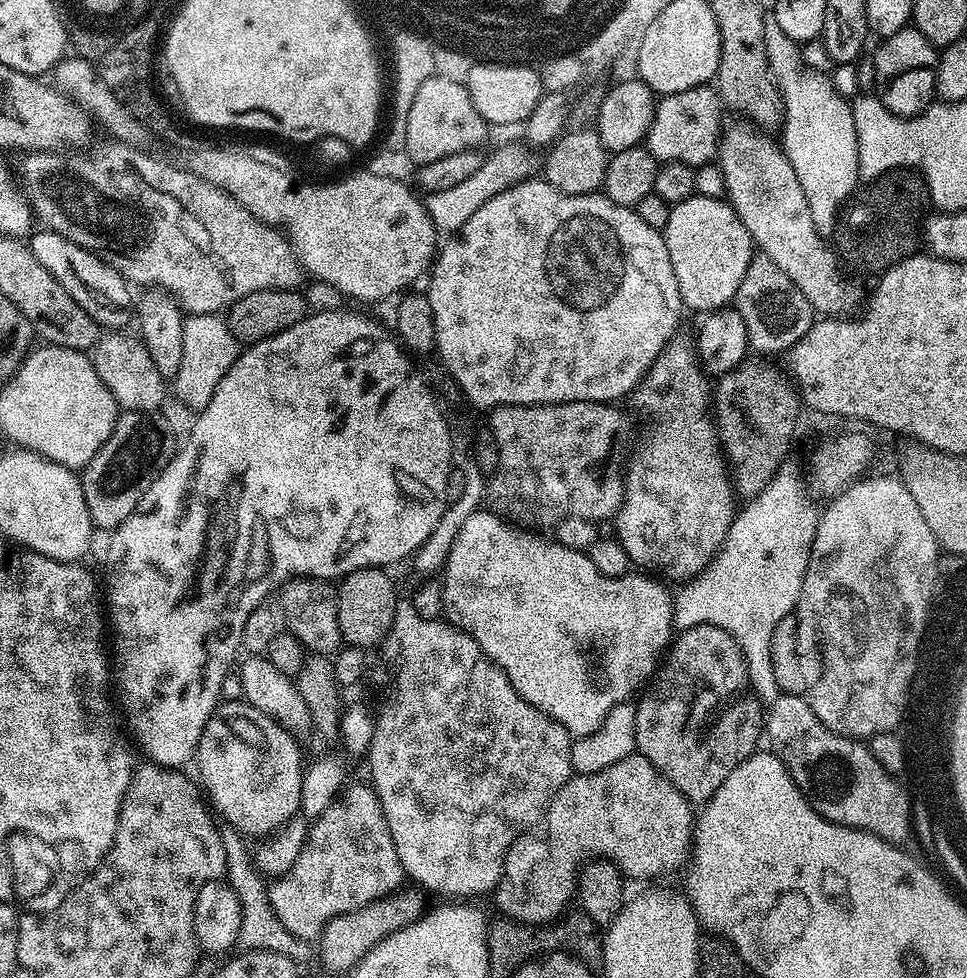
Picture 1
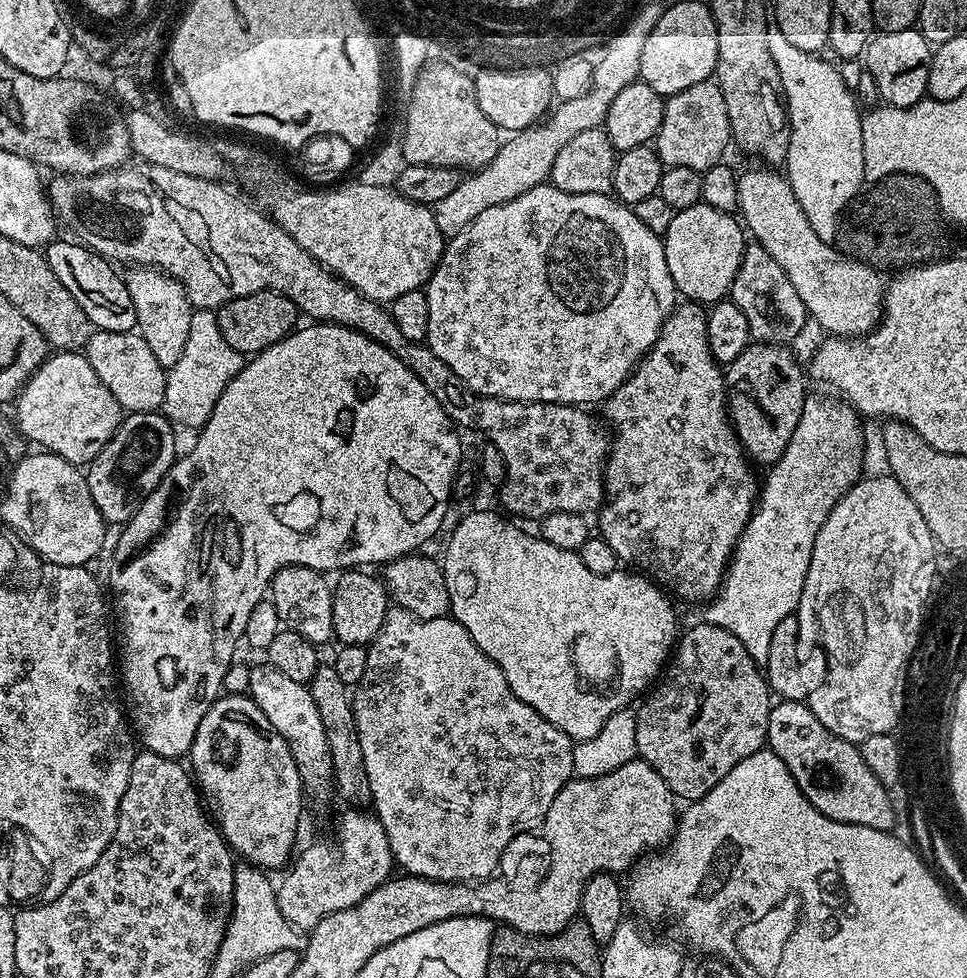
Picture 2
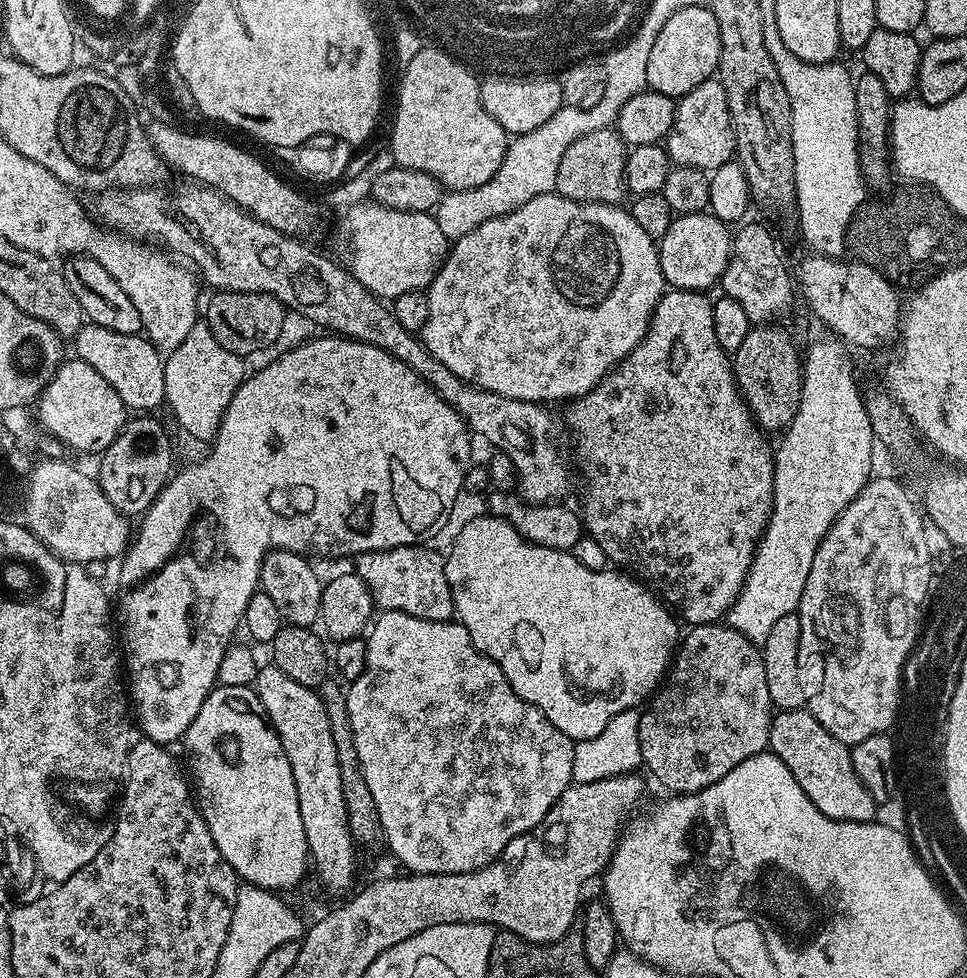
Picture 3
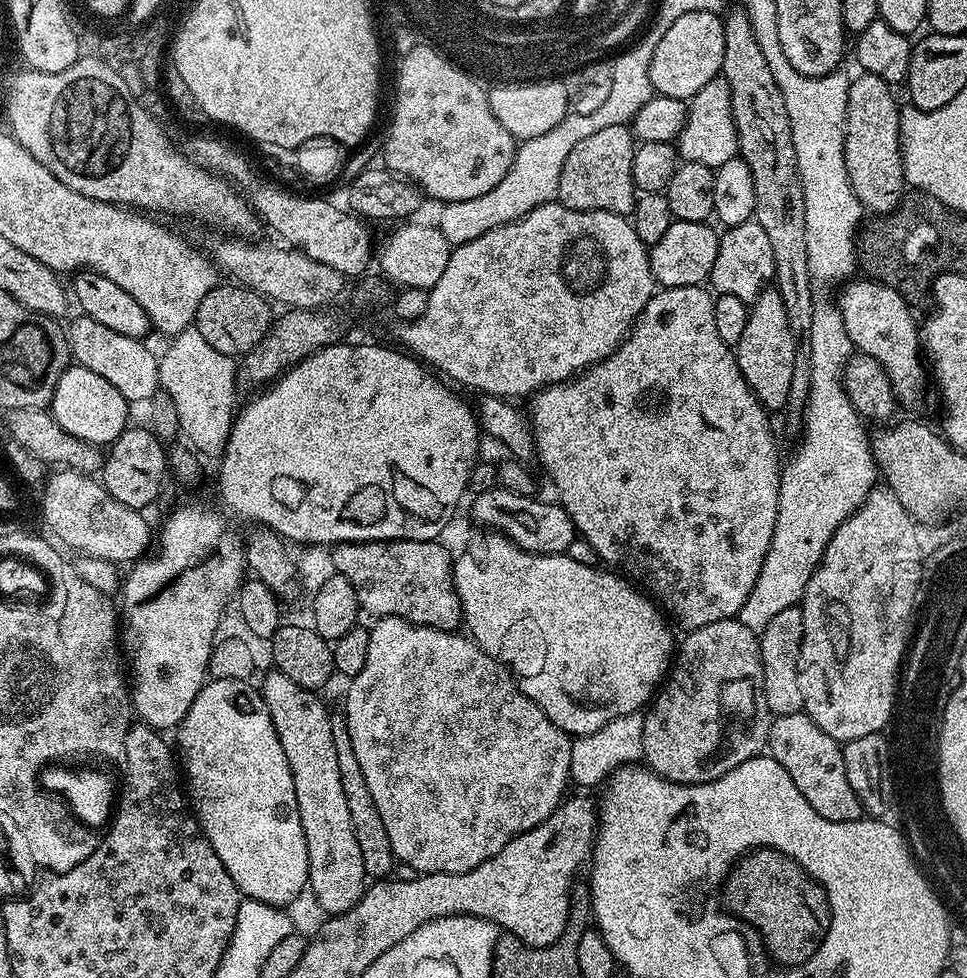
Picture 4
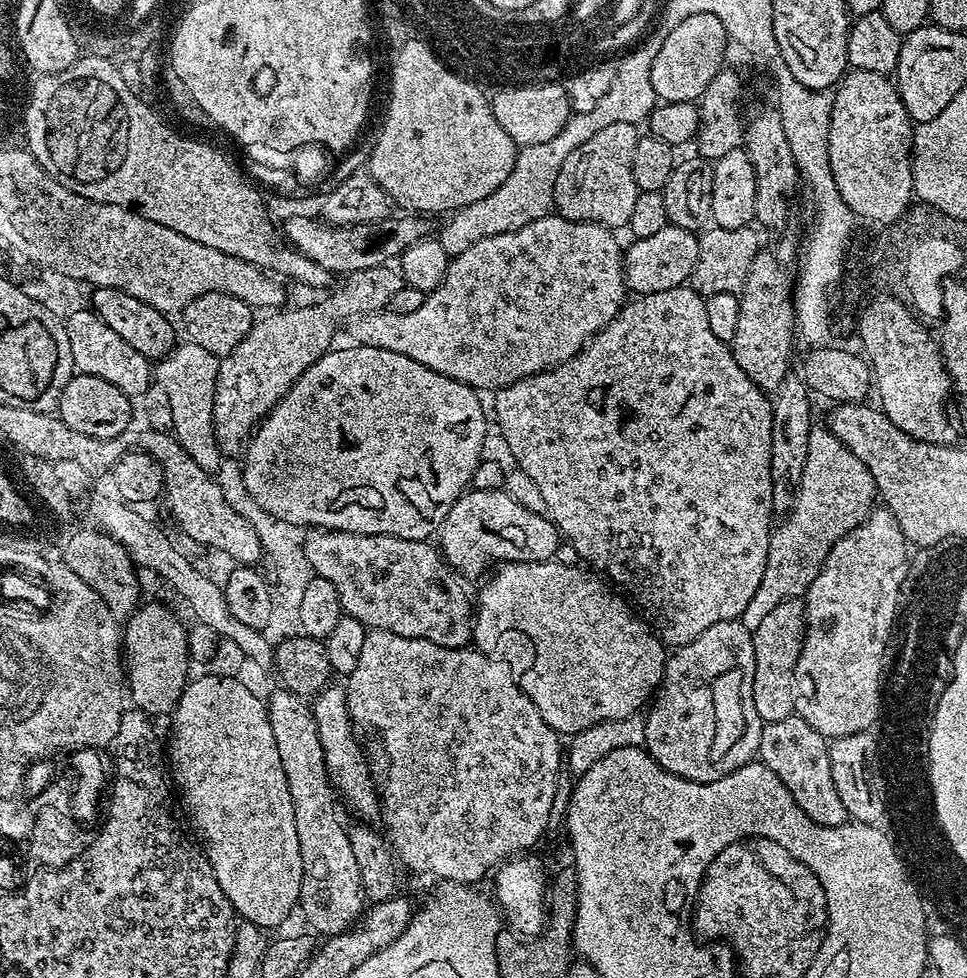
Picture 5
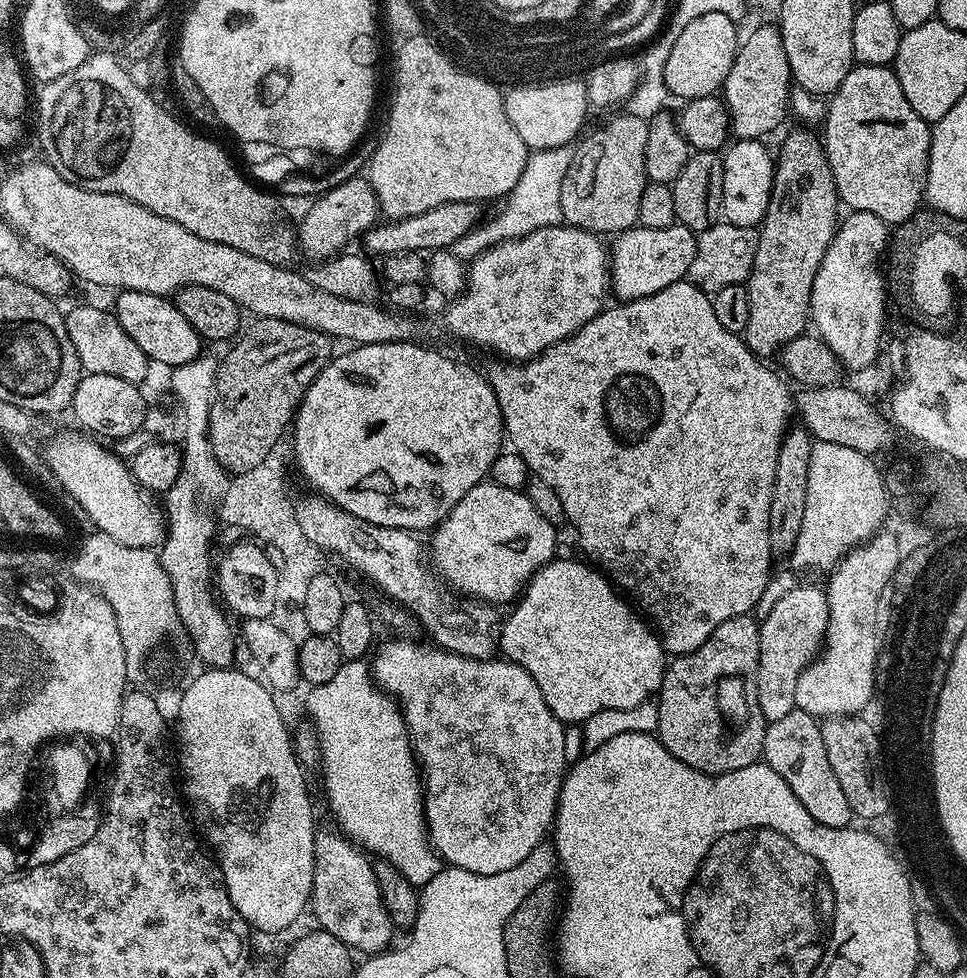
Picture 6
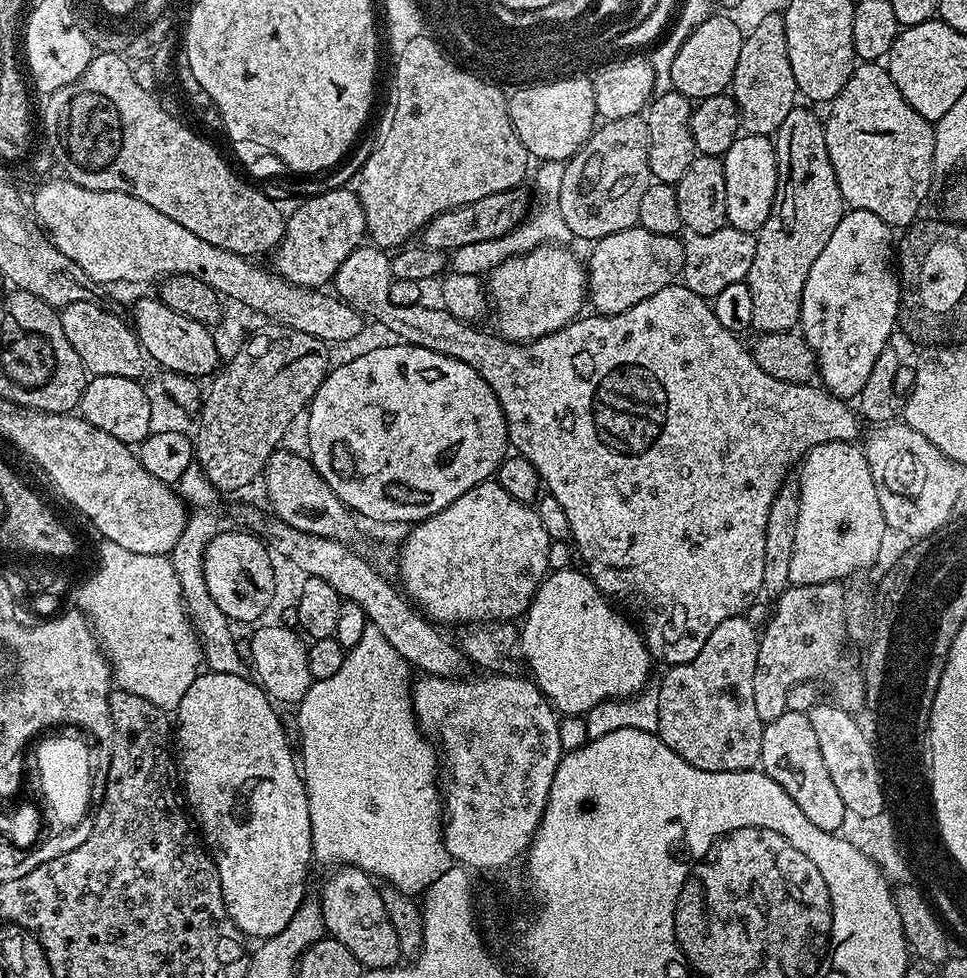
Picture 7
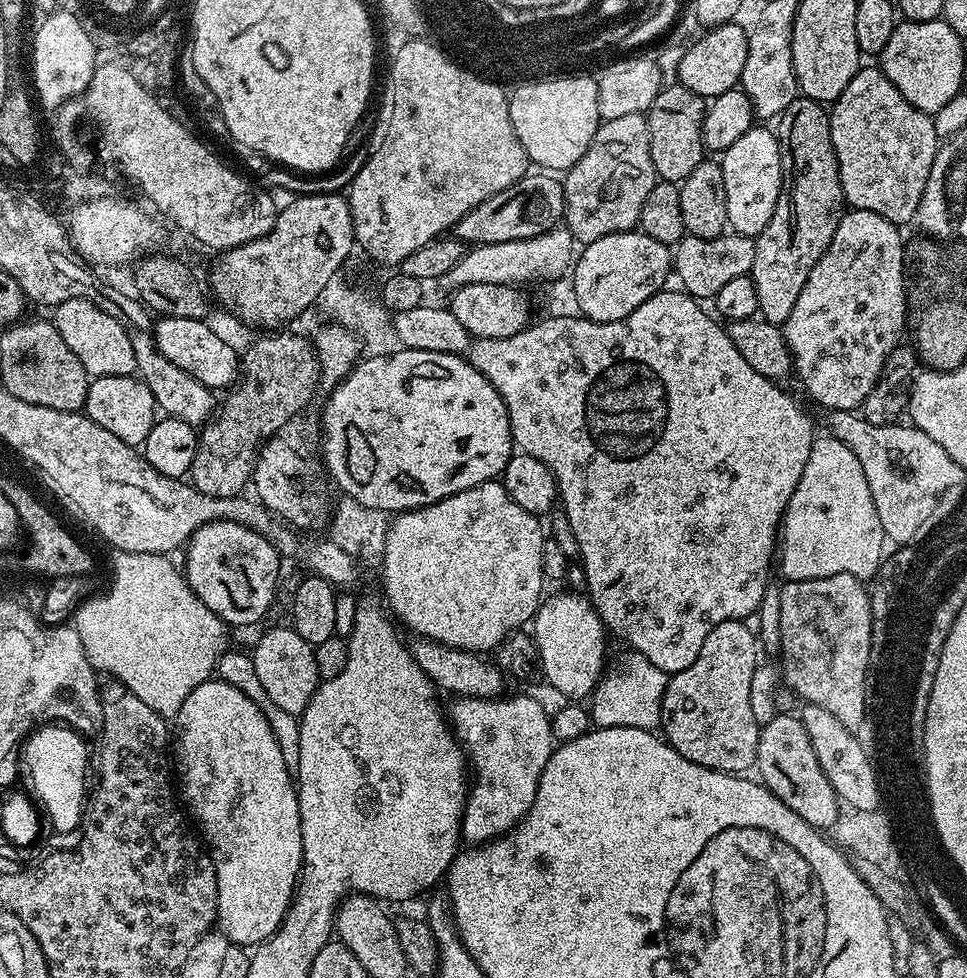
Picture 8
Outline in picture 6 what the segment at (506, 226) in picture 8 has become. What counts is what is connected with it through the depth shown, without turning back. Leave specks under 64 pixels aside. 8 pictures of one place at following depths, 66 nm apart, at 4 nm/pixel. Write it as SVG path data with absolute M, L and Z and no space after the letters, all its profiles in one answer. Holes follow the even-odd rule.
M474 200L442 202L434 206L434 210L426 210L426 214L414 214L402 220L377 223L362 236L365 248L363 251L372 258L385 258L401 255L403 252L431 254L437 250L451 249L452 244L462 238L462 234L470 234L470 230L474 230L476 225L485 219L486 212L480 208L483 207Z

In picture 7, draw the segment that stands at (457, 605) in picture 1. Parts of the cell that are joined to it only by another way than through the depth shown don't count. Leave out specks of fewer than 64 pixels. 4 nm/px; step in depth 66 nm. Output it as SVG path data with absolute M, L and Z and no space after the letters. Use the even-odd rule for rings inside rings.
M569 566L557 572L549 571L544 577L532 604L522 617L524 625L519 625L518 652L523 663L524 660L528 663L536 687L548 697L557 713L564 715L565 712L568 716L580 718L598 706L598 702L622 700L644 691L649 683L648 675L652 672L654 657L648 651L639 627L631 619L623 620L619 616L621 613L608 597L602 595L598 586L594 586L587 571L575 572L574 569L575 567Z

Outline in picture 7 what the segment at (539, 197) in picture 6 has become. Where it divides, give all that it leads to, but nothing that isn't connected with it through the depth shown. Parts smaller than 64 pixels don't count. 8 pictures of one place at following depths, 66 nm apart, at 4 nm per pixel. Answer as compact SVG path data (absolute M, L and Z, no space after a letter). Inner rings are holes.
M546 160L539 165L536 172L536 192L544 199L544 205L524 217L515 228L498 238L486 238L484 242L473 242L470 246L457 248L450 256L451 271L458 274L474 274L483 277L491 273L504 260L512 256L520 256L524 252L532 252L543 244L559 244L568 246L573 243L574 237L570 226L566 226L566 218L560 213L560 191L562 190L562 174L564 164L558 160Z

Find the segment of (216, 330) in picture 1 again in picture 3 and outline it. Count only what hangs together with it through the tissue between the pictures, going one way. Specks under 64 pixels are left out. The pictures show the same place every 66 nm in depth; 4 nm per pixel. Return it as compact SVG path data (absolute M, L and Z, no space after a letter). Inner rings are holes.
M197 322L186 334L178 350L167 353L164 360L164 399L172 407L172 416L180 428L190 430L199 440L208 442L216 435L218 426L230 406L230 398L246 378L245 357L221 346L207 323Z

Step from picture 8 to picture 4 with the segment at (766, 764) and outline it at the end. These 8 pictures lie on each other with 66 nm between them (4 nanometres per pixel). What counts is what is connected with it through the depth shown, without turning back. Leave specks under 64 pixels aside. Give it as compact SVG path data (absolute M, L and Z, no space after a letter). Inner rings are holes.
M803 711L775 717L768 731L766 748L780 763L782 770L794 778L794 786L802 790L802 798L806 798L806 802L814 806L822 818L834 822L861 819L860 800L850 786L850 778L846 778L841 741L830 738L830 734L826 734L826 730L819 728Z

